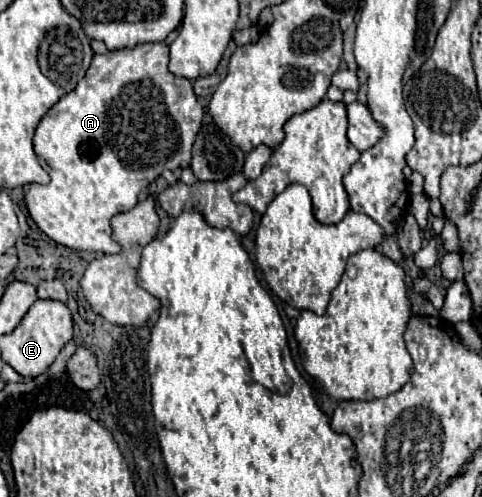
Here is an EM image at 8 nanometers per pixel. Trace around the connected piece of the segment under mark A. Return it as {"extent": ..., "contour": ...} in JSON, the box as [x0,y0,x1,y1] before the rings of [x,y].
{"extent":[25,43,203,253],"contour":[[[143,43],[133,49],[95,55],[75,91],[61,97],[39,121],[33,147],[39,165],[49,173],[51,181],[49,185],[29,185],[25,203],[31,219],[55,243],[75,251],[119,253],[121,247],[113,239],[111,217],[133,209],[139,193],[163,169],[179,169],[191,163],[191,147],[201,127],[203,107],[193,93],[191,81],[169,73],[167,63],[169,47],[165,43]]]}

